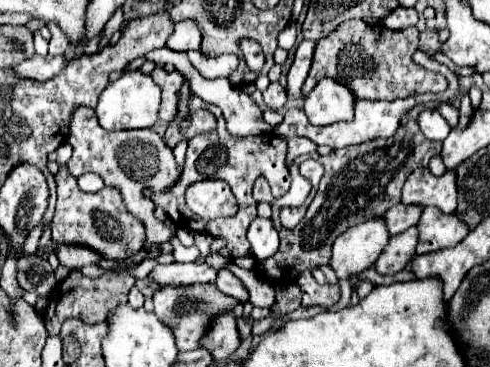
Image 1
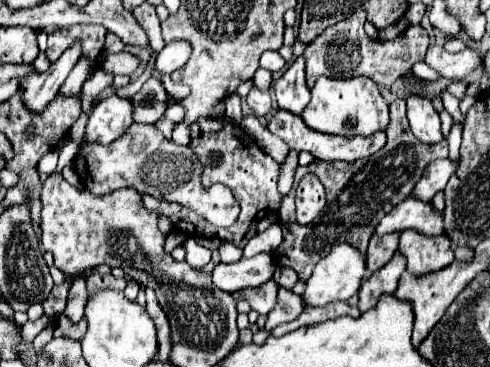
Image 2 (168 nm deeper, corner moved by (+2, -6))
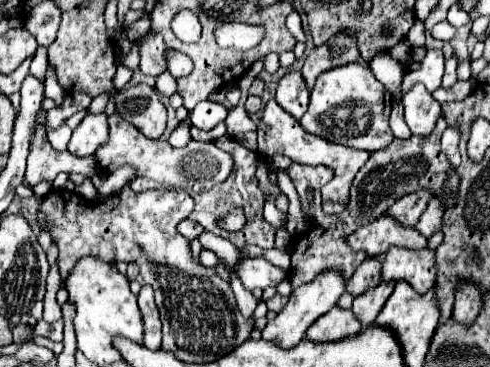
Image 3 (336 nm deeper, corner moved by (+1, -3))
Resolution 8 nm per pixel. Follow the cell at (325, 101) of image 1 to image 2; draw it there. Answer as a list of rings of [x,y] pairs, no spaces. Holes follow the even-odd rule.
[[[320,77],[312,87],[312,101],[300,115],[304,123],[320,133],[330,135],[374,135],[376,131],[386,131],[390,123],[388,103],[380,95],[380,89],[372,79],[330,79]]]

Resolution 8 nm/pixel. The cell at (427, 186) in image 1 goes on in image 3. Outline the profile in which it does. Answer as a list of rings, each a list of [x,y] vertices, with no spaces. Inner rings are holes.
[[[379,216],[375,222],[359,228],[347,238],[347,244],[353,250],[365,250],[367,256],[381,256],[389,246],[407,246],[407,248],[425,248],[427,238],[417,232],[413,226],[403,226],[393,216]]]

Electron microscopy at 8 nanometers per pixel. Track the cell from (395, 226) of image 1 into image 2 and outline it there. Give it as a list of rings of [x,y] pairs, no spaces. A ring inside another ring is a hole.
[[[388,233],[384,237],[372,235],[368,251],[366,251],[366,269],[368,269],[368,273],[378,271],[380,267],[384,267],[384,263],[388,263],[388,259],[392,259],[392,255],[396,253],[398,235],[400,233]]]

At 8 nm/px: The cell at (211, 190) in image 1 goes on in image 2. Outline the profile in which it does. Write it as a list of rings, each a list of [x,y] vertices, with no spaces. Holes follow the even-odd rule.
[[[134,123],[134,127],[128,127],[128,131],[110,145],[86,145],[76,157],[74,167],[82,183],[84,173],[90,181],[94,181],[84,183],[84,187],[94,195],[108,195],[120,187],[136,187],[142,195],[150,193],[158,199],[182,203],[218,227],[230,227],[238,217],[238,203],[232,191],[224,185],[212,185],[206,191],[200,179],[202,163],[196,159],[194,151],[188,145],[182,147],[164,139],[154,125]]]

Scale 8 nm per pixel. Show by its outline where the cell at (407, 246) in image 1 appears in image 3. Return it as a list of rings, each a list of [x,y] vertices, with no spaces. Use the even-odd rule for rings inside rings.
[[[381,282],[379,286],[369,288],[367,292],[363,292],[361,296],[355,298],[355,302],[353,302],[353,312],[355,312],[355,316],[359,318],[359,322],[361,322],[363,328],[377,318],[377,314],[379,314],[381,308],[383,308],[383,304],[385,304],[387,298],[391,296],[393,288],[395,288],[395,282]]]

